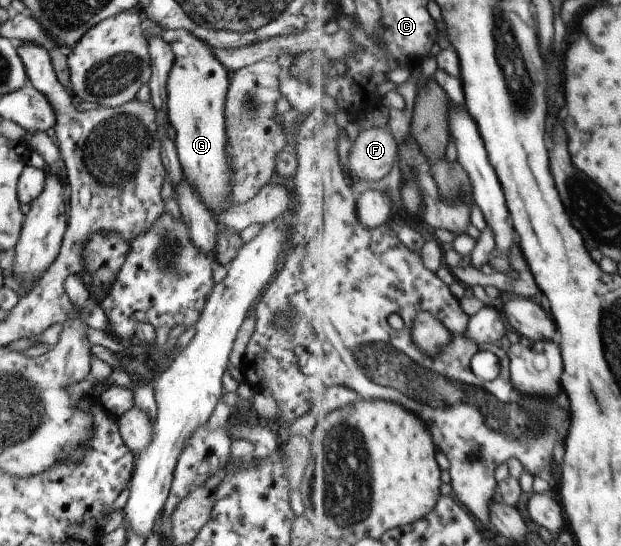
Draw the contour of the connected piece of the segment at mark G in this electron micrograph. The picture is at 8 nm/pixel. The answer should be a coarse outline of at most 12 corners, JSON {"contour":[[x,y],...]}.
{"contour":[[188,31],[165,83],[183,180],[213,217],[231,206],[231,75]]}

